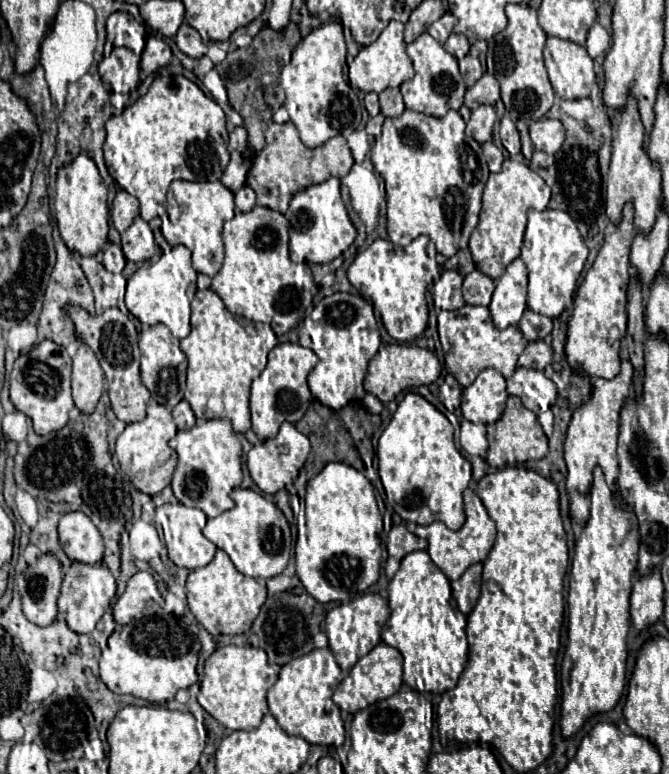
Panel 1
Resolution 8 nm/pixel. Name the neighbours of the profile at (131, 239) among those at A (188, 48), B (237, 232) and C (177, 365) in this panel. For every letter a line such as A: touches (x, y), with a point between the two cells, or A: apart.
A: apart
B: apart
C: apart

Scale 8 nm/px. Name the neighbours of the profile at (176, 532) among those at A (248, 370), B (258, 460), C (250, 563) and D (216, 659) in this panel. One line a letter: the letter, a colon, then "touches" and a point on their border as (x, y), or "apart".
A: apart
B: apart
C: touches (209, 539)
D: apart

